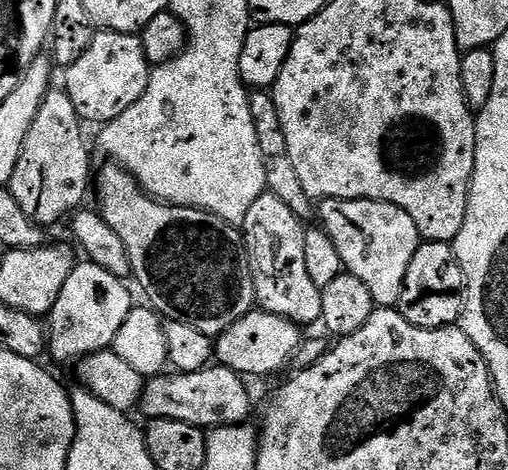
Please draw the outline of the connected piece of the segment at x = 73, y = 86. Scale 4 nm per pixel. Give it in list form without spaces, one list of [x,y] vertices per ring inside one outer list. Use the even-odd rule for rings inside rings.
[[[96,31],[82,59],[67,66],[63,73],[62,88],[70,95],[70,103],[74,103],[74,111],[78,111],[81,122],[107,123],[118,119],[126,107],[138,103],[148,86],[150,66],[137,34]]]

